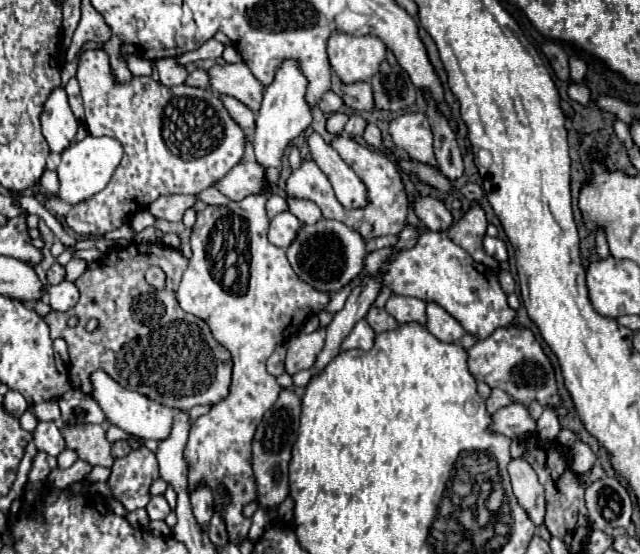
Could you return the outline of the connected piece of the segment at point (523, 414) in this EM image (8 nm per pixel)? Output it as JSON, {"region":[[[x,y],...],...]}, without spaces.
{"region":[[[513,401],[509,407],[503,407],[493,415],[491,431],[507,435],[511,439],[523,439],[535,433],[535,423],[537,421],[531,417],[529,409],[523,403]]]}

